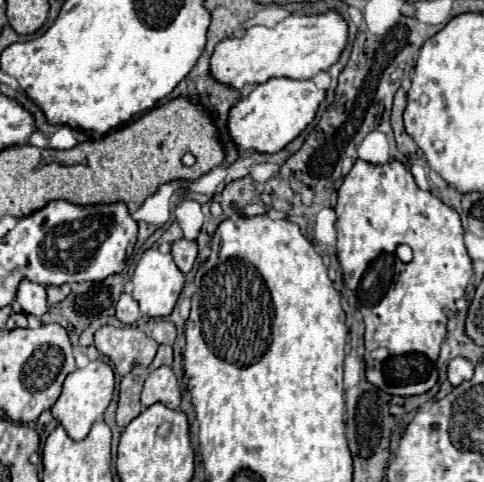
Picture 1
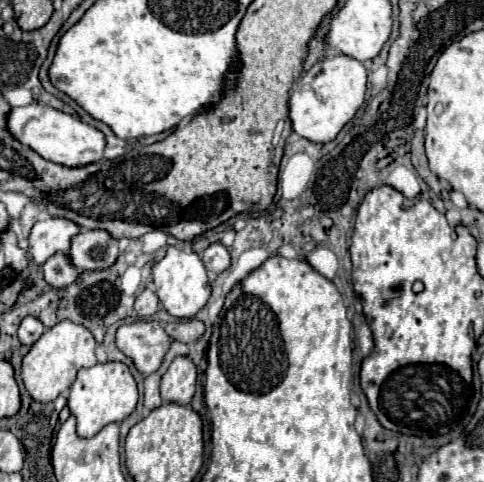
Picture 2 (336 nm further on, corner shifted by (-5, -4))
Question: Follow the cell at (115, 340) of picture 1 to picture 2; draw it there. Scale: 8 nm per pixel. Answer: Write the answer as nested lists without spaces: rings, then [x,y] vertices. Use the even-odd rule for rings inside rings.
[[[138,320],[132,324],[122,324],[116,332],[116,346],[124,352],[144,376],[154,374],[164,354],[170,348],[170,338],[162,324],[156,320]]]

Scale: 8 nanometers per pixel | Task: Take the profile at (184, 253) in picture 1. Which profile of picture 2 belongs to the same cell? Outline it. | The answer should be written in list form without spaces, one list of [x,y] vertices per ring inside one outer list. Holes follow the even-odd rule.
[[[220,242],[210,244],[210,246],[202,252],[202,262],[204,262],[204,266],[206,266],[208,272],[214,272],[214,274],[224,272],[224,270],[230,266],[228,248],[222,246]]]

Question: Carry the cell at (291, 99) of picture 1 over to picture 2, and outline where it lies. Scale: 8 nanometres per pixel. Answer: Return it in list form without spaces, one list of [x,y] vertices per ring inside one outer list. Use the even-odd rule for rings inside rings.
[[[344,54],[328,56],[316,62],[302,78],[292,86],[288,100],[288,116],[292,130],[314,144],[324,144],[336,138],[344,124],[356,114],[364,102],[366,92],[366,68],[362,62]]]

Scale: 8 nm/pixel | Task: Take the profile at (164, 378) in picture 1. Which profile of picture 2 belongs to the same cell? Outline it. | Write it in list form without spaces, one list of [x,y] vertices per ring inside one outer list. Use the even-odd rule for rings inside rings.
[[[174,358],[160,382],[164,402],[188,406],[196,392],[196,366],[190,358]]]

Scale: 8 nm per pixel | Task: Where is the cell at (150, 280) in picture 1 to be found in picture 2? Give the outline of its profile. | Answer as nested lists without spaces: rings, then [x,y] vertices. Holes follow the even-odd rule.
[[[168,246],[162,260],[152,266],[152,282],[156,286],[156,296],[164,310],[176,318],[192,318],[210,298],[210,282],[206,268],[198,254],[188,250],[178,250],[176,246]]]

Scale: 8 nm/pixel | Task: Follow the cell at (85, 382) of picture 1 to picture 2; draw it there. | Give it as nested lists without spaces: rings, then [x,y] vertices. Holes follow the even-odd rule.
[[[106,362],[78,370],[76,382],[70,386],[70,394],[68,394],[68,408],[72,416],[76,416],[78,420],[78,436],[82,438],[92,438],[106,424],[122,422],[124,418],[128,418],[134,412],[136,402],[138,402],[136,382],[128,366],[122,362]]]

